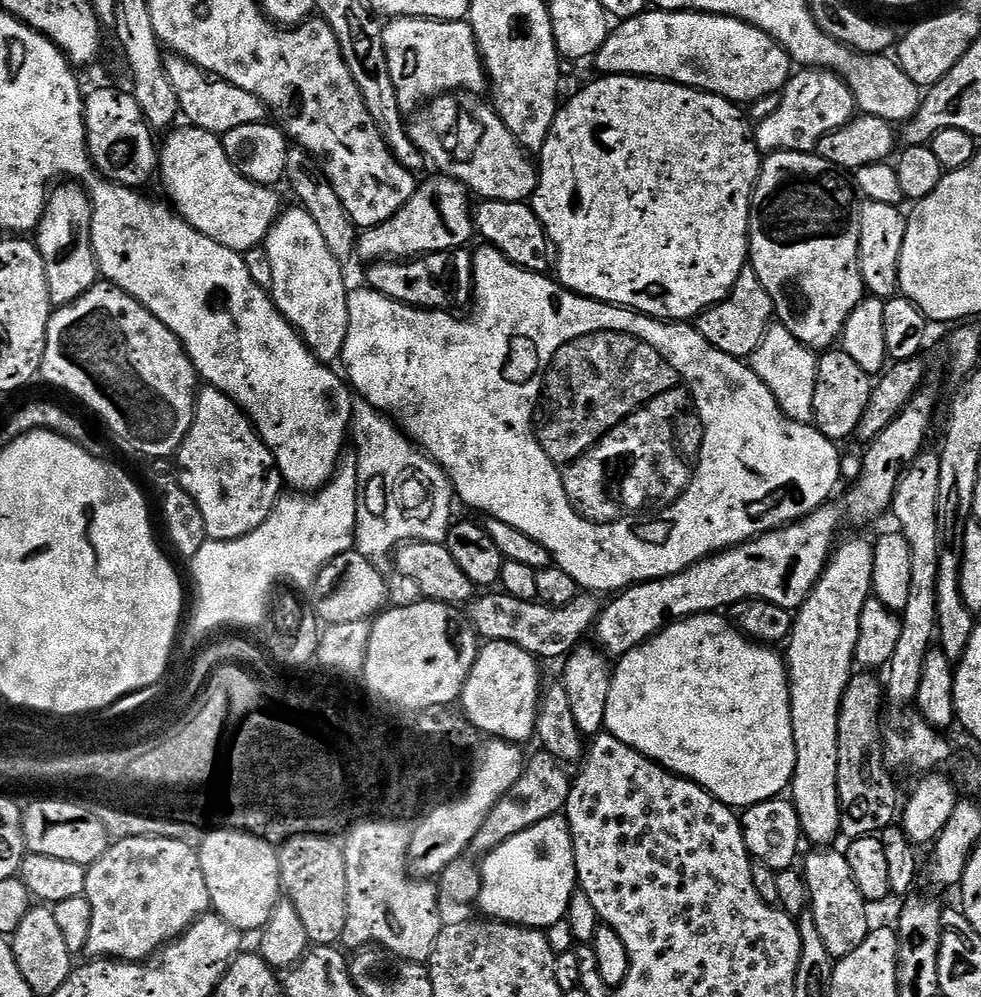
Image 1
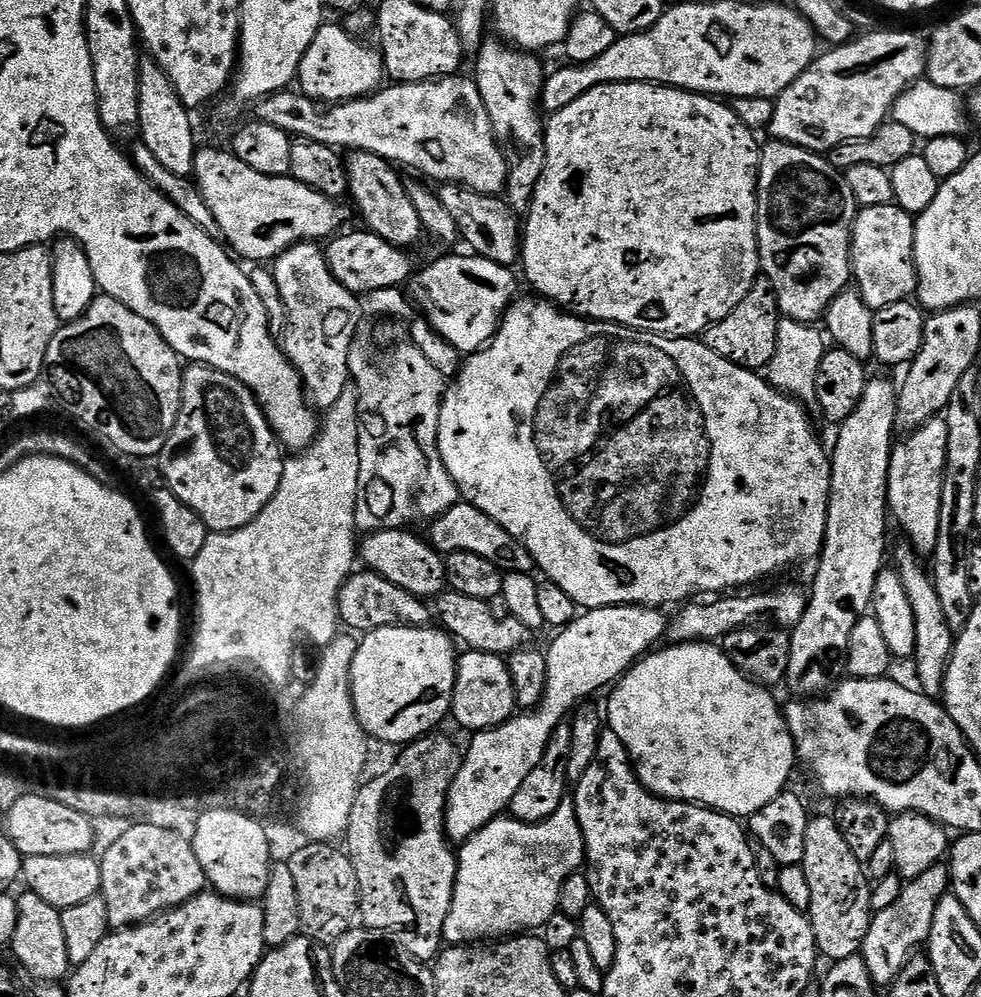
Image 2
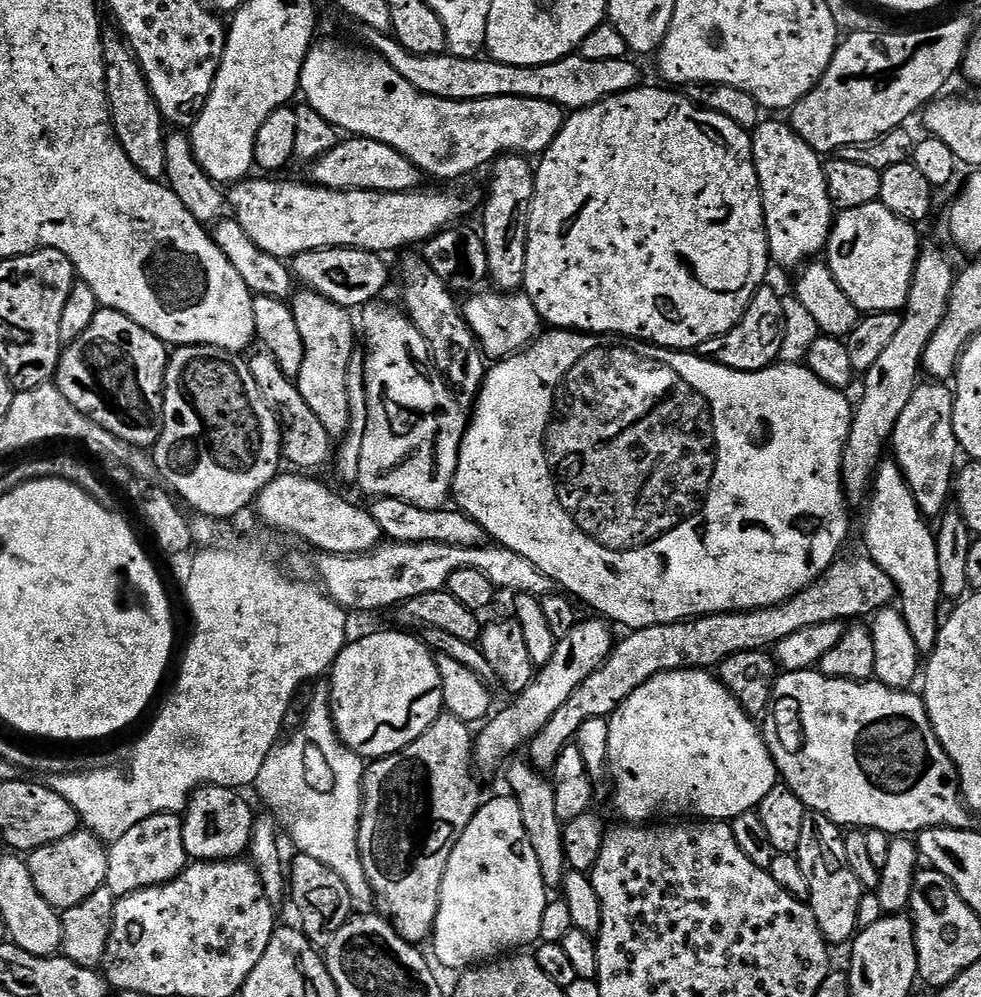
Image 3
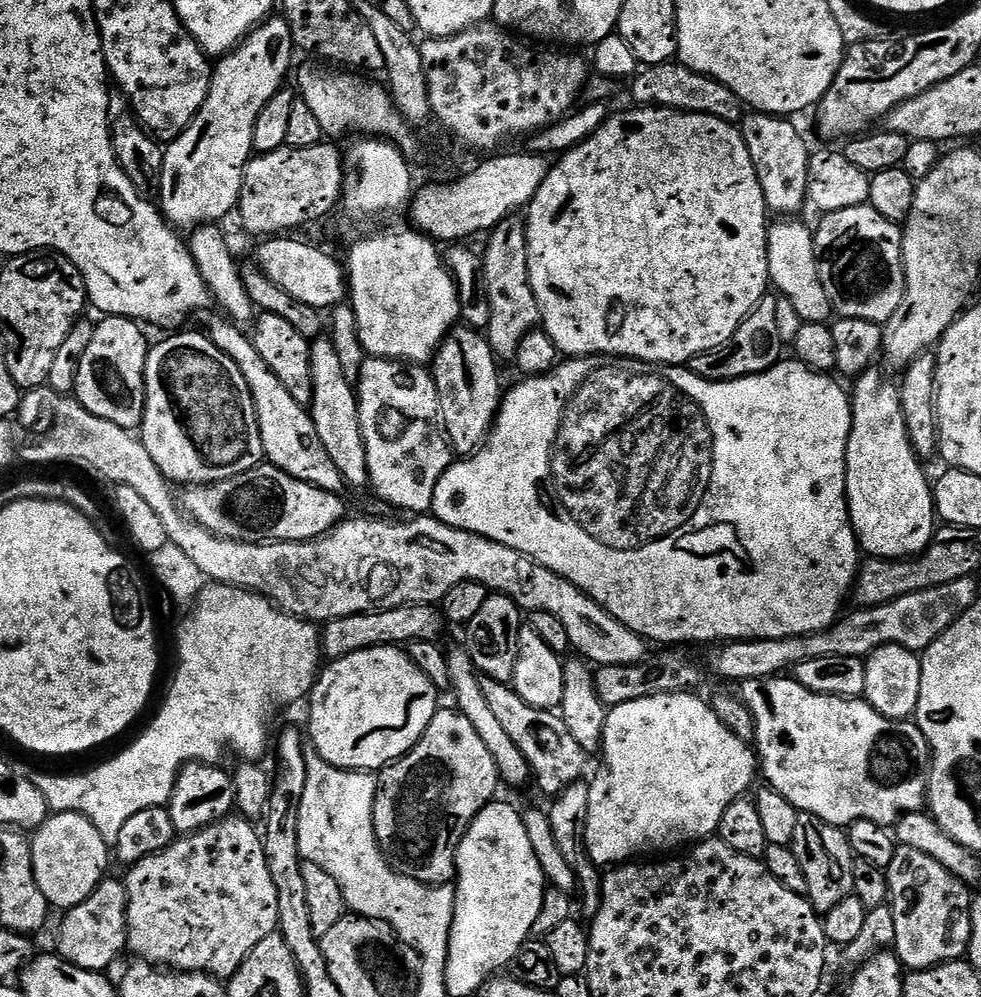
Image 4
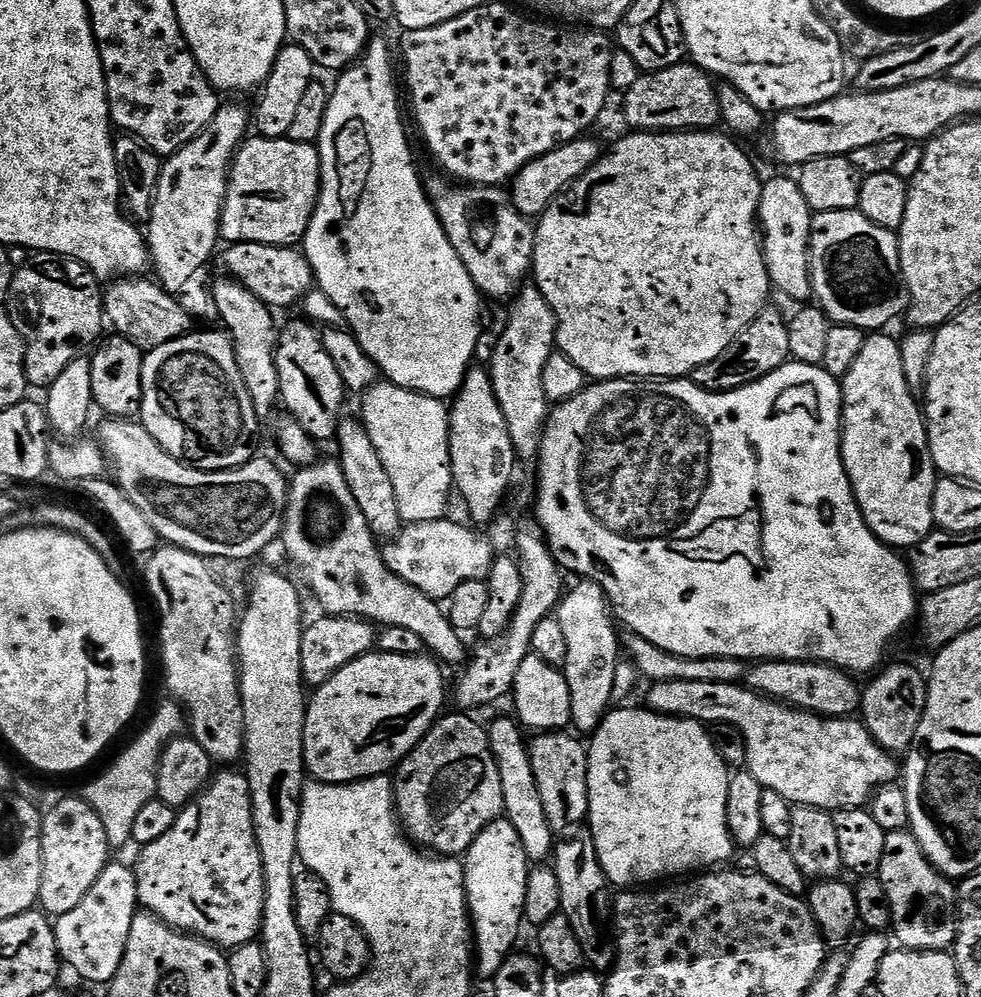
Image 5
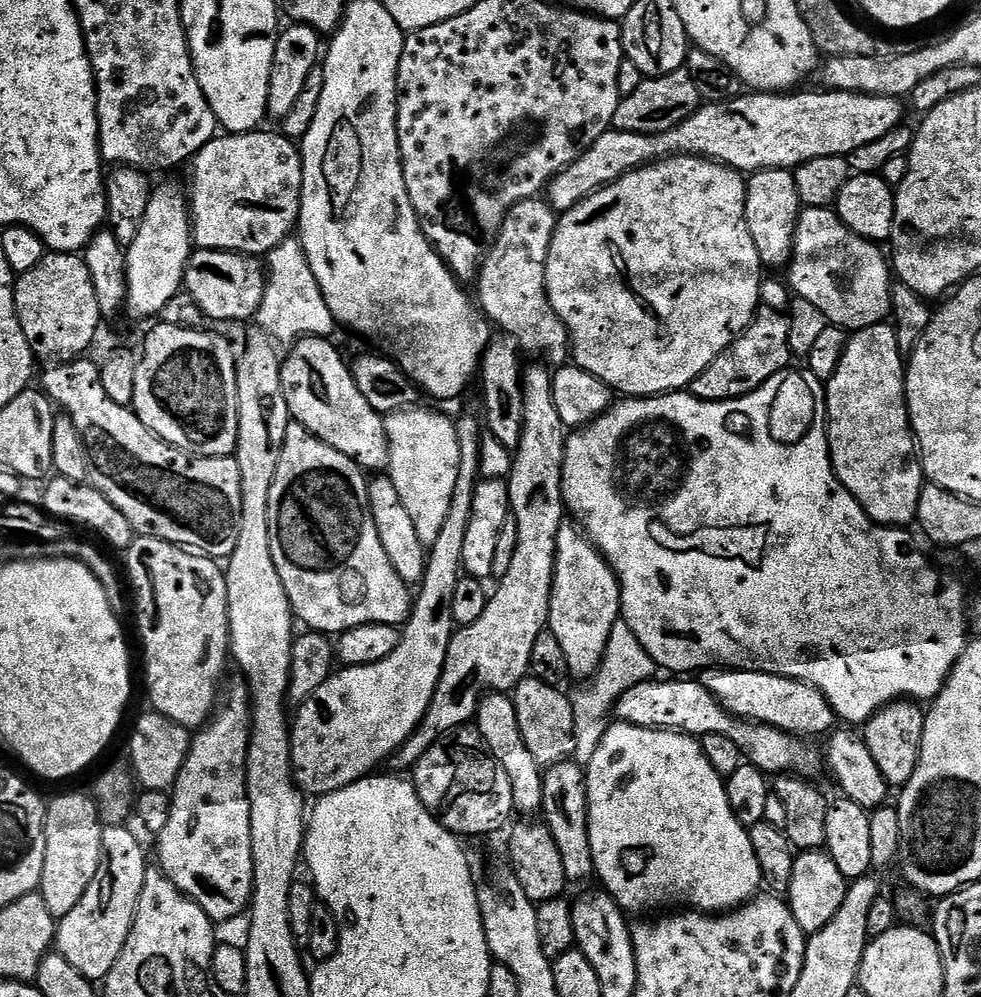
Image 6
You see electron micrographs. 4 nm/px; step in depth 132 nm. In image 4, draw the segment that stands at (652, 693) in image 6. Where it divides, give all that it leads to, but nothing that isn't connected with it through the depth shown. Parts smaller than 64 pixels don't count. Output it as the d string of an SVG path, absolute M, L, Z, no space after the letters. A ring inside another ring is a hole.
M784 674L770 676L767 680L745 680L739 688L739 699L754 718L754 751L759 771L768 779L765 780L767 787L782 794L797 812L809 812L837 826L859 820L892 826L907 812L919 812L925 807L930 749L922 730L911 719L886 718L863 698L827 696L806 690L795 678Z

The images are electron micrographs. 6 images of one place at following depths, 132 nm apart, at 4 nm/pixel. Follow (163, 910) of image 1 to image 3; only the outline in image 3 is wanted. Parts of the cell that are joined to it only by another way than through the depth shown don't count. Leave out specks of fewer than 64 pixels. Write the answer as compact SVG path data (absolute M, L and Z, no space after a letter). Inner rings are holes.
M163 812L138 822L127 834L107 845L106 887L113 896L129 896L159 884L169 884L188 867L190 858L182 842L183 819L175 812Z

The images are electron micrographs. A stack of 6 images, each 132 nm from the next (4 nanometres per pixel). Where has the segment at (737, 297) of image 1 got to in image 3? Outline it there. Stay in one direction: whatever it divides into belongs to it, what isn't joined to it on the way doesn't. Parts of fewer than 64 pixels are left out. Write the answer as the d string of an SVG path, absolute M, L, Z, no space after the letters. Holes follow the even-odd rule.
M762 286L756 291L750 306L744 311L744 317L729 332L700 344L698 355L701 358L739 372L760 372L779 361L784 329L784 296L768 287Z

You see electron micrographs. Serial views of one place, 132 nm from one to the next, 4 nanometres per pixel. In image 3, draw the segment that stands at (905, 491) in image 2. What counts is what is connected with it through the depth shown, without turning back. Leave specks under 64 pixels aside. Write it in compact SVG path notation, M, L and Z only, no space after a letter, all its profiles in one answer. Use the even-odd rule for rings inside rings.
M944 382L924 383L917 383L914 394L910 394L910 403L902 409L892 431L890 452L902 470L921 514L926 518L936 518L949 507L948 495L953 495L954 477L958 471L958 445L952 413L954 392Z

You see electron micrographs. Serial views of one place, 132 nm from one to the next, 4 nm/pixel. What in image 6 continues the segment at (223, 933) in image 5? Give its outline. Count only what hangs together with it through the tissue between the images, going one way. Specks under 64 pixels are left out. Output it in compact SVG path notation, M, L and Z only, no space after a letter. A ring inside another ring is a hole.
M240 682L223 697L214 719L205 724L192 736L192 750L188 753L186 762L176 779L175 788L171 789L172 809L170 810L170 822L166 822L166 830L158 834L160 840L156 844L156 856L158 867L161 872L168 876L168 880L174 884L183 896L188 896L192 901L204 911L214 922L220 920L232 920L240 911L243 913L249 907L252 899L252 879L254 878L254 858L252 857L252 847L250 846L250 802L248 801L248 743L252 737L252 706L250 703L250 689L247 683Z

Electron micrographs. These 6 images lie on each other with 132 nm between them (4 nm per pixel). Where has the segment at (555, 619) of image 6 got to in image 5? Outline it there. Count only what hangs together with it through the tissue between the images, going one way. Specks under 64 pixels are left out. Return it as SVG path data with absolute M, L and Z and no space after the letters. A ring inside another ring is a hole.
M581 579L576 583L580 584L563 593L554 615L566 638L566 662L562 671L570 688L571 727L577 728L577 733L591 734L609 711L608 702L614 698L614 674L621 656L612 630L614 616L608 597L593 580Z

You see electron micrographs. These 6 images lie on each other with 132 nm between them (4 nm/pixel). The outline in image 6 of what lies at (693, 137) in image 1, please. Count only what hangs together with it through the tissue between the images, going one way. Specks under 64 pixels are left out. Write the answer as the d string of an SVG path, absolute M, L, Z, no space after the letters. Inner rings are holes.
M669 156L667 160L657 160L654 164L635 168L630 174L590 194L590 198L578 202L578 206L570 211L559 213L546 262L546 290L553 310L568 327L570 356L575 367L585 368L608 385L613 393L628 398L663 396L665 392L679 392L691 386L694 378L698 378L698 374L702 374L702 370L706 370L706 366L710 366L710 362L714 362L722 350L726 350L740 333L746 331L761 307L762 283L758 249L754 247L754 238L748 223L744 221L747 189L745 177L735 168L728 168L715 160L706 160L703 156Z

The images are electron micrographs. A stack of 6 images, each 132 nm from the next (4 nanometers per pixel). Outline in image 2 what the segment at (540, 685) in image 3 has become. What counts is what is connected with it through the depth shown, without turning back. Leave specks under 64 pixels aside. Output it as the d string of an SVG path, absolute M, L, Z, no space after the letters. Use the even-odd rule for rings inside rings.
M619 604L613 608L589 608L583 614L577 615L574 622L559 629L557 636L560 637L546 648L548 658L546 690L538 707L535 710L524 710L514 714L497 728L486 728L471 737L468 752L466 748L460 768L448 791L444 830L448 834L449 841L466 841L478 830L485 828L490 821L497 819L509 807L515 791L522 786L522 782L526 782L529 774L538 766L538 762L542 762L553 730L559 724L565 723L569 713L581 702L587 701L584 700L587 696L594 695L599 688L607 689L615 685L637 660L649 650L655 649L665 639L670 620L667 615L664 617L660 612L663 611L659 607L649 607L646 604Z

